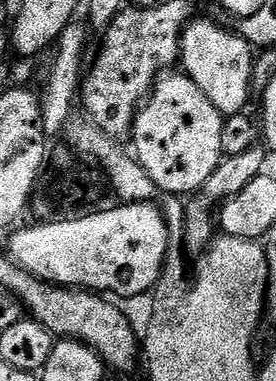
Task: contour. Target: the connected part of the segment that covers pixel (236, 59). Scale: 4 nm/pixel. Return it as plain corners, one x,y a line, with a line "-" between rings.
192,20
183,30
181,42
181,69
201,87
201,92
224,118
244,112
247,100
253,94
256,54
238,32
222,29
211,21

